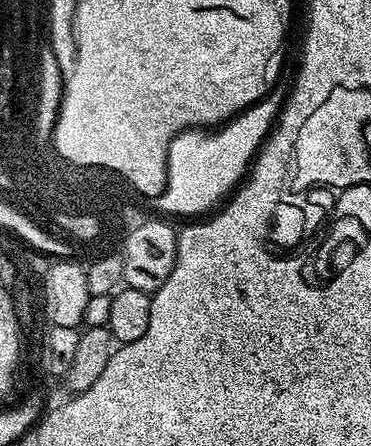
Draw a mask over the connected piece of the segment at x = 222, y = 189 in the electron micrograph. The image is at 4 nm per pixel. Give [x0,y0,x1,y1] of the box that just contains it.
[154,88,286,218]

